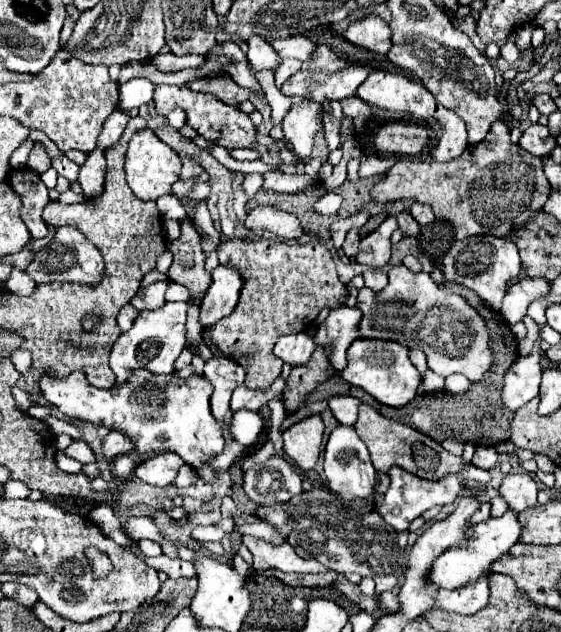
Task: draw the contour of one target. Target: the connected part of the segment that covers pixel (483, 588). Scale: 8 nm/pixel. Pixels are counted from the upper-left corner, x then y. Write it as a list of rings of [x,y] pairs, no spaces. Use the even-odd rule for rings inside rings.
[[[490,569],[484,571],[484,575],[476,583],[470,583],[468,587],[462,587],[456,591],[440,589],[434,607],[444,611],[456,611],[462,615],[472,615],[480,611],[488,603],[488,595],[490,595],[488,577],[490,577]]]

